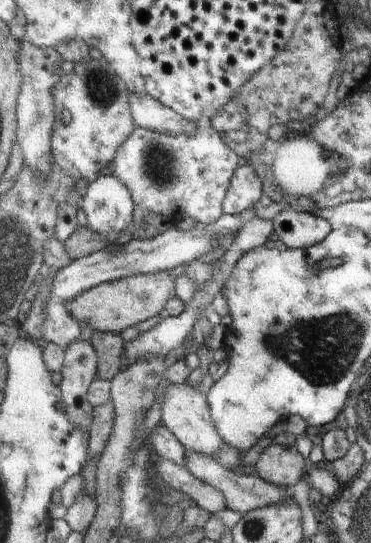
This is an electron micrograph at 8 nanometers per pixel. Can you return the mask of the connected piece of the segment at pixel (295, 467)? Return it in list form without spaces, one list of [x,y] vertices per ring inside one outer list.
[[[273,443],[261,454],[257,472],[271,483],[293,489],[301,479],[308,479],[310,465],[296,446]]]

